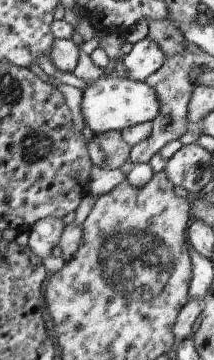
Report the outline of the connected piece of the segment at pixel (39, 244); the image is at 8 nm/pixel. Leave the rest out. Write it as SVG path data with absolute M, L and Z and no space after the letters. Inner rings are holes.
M47 217L39 219L32 228L28 230L28 245L38 257L47 258L51 255L51 250L59 244L62 232L66 227L62 218Z

